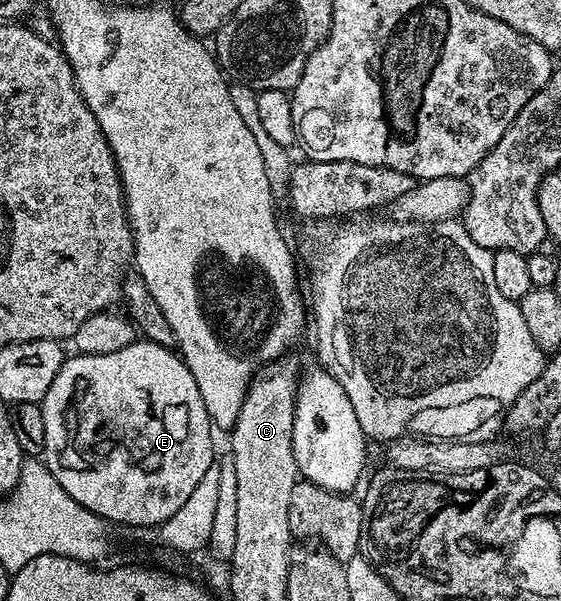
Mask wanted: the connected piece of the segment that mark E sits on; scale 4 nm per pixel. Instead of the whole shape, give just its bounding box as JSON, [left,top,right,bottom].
[40,341,215,529]

